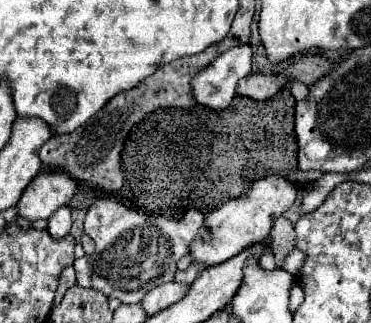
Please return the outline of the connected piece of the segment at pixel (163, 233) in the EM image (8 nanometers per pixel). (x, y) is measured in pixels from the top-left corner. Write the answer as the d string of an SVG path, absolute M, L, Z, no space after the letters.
M101 197L97 199L85 215L85 227L83 231L95 241L95 253L89 255L89 265L91 265L91 287L95 291L101 291L107 297L115 297L125 305L131 303L141 303L141 299L157 285L173 281L175 273L177 273L177 261L187 255L191 241L195 239L197 231L203 227L203 213L199 209L189 209L181 219L171 219L165 215L157 215L157 213L143 213L137 209L131 209L127 205L123 205L117 199L111 197Z

